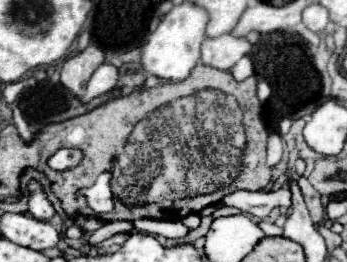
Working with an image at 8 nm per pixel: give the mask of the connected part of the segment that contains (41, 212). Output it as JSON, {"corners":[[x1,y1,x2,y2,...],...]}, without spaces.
{"corners":[[32,196,28,202,30,214,38,220,50,220,54,216,54,208,44,200,44,196]]}

